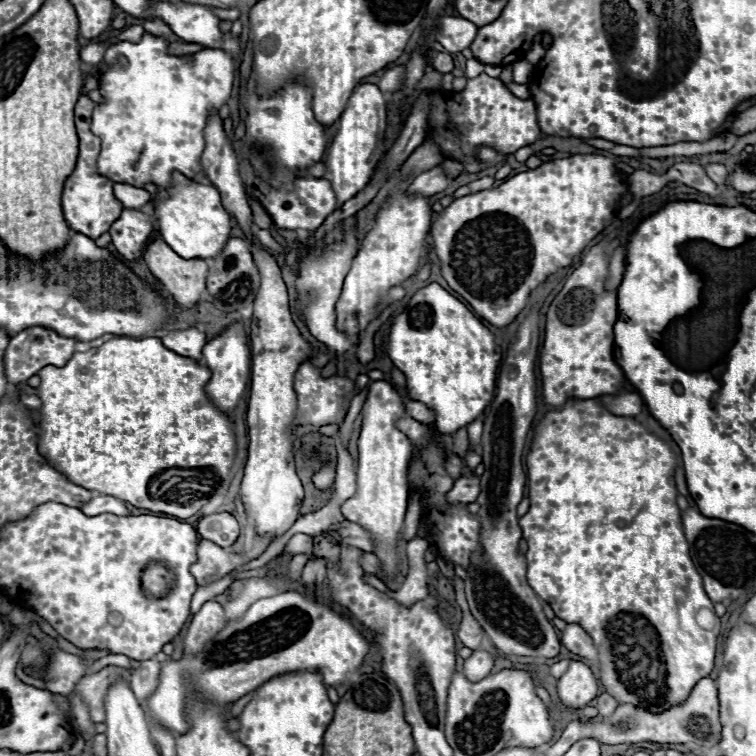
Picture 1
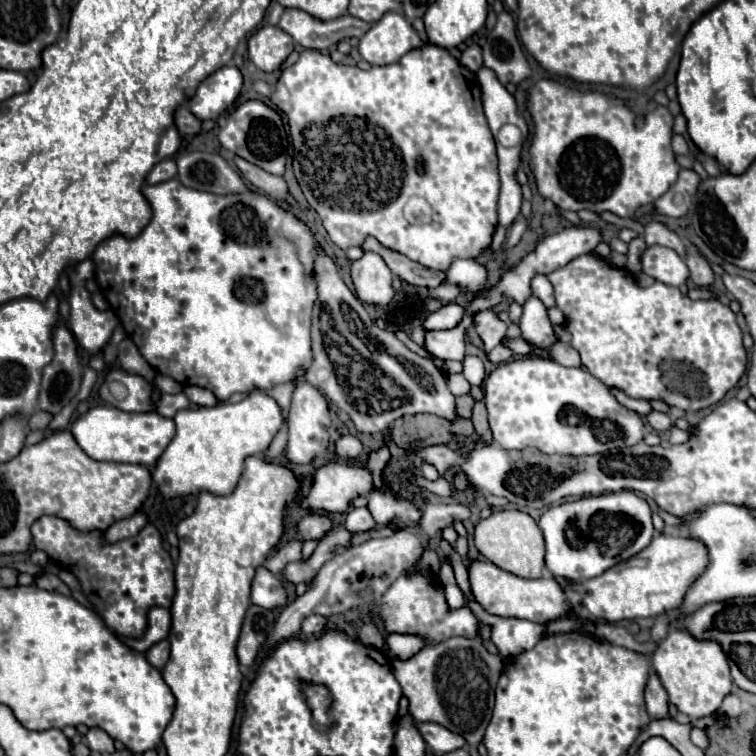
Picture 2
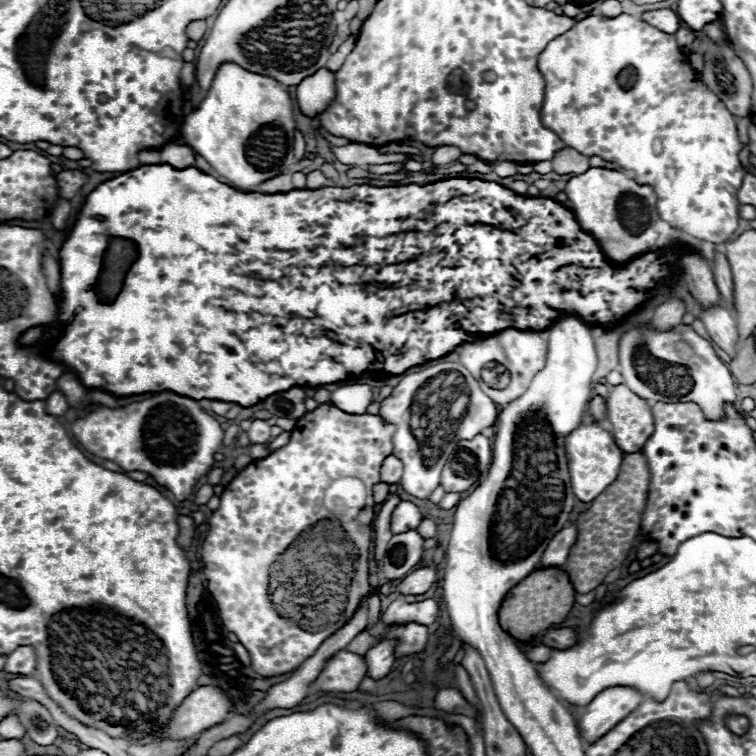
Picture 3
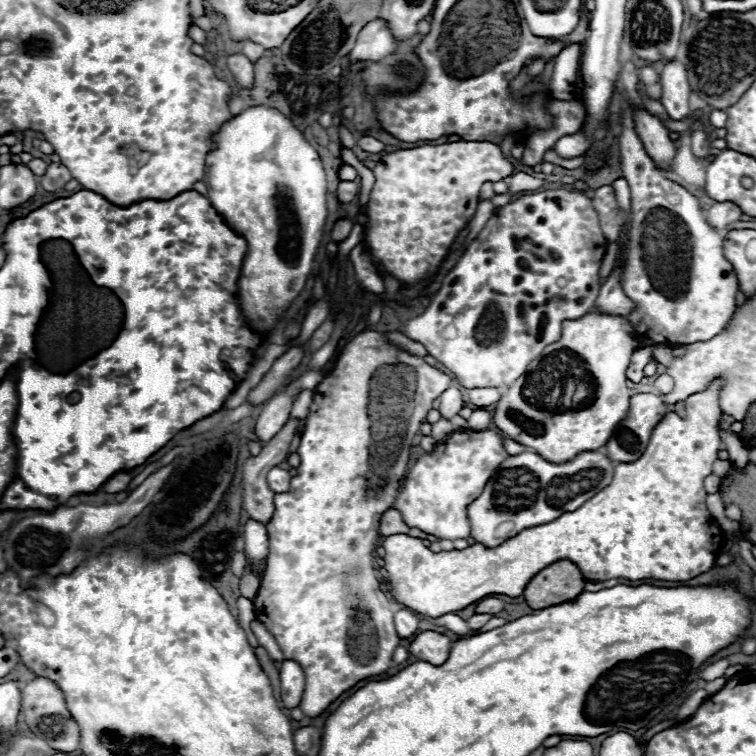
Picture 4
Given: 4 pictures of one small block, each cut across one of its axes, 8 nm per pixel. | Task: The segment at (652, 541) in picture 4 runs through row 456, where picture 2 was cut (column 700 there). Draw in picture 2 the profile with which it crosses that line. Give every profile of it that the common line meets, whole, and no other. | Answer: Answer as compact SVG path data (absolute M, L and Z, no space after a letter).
M672 628L652 654L652 666L660 676L670 702L690 718L702 718L718 710L722 700L732 690L728 656L722 646L712 640L696 640L692 634L680 628Z

